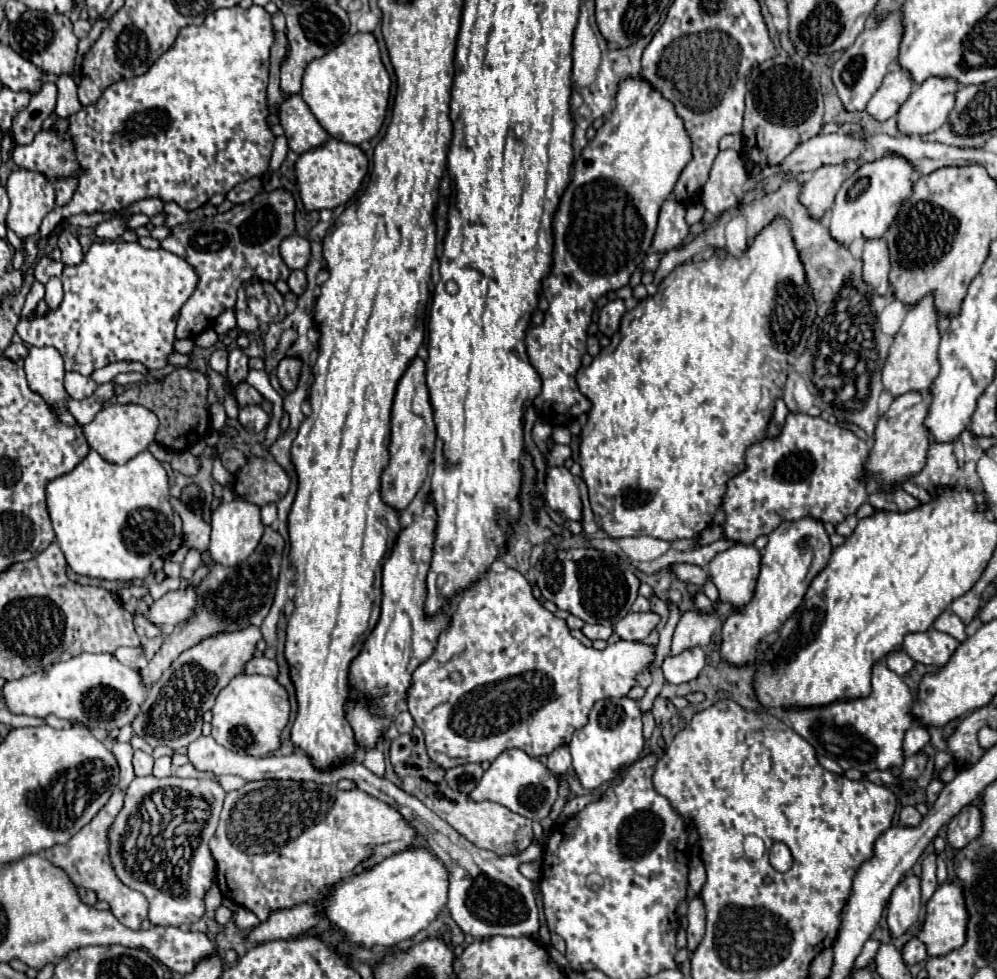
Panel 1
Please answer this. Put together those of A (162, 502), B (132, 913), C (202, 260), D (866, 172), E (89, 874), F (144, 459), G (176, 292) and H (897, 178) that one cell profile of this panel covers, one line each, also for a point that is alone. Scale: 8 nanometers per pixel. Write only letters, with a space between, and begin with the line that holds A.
A F
B E
C
D H
G

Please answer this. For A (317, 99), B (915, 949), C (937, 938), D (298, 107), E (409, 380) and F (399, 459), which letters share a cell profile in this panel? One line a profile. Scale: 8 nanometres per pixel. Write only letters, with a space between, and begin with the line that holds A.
A
B
C
D
E F

